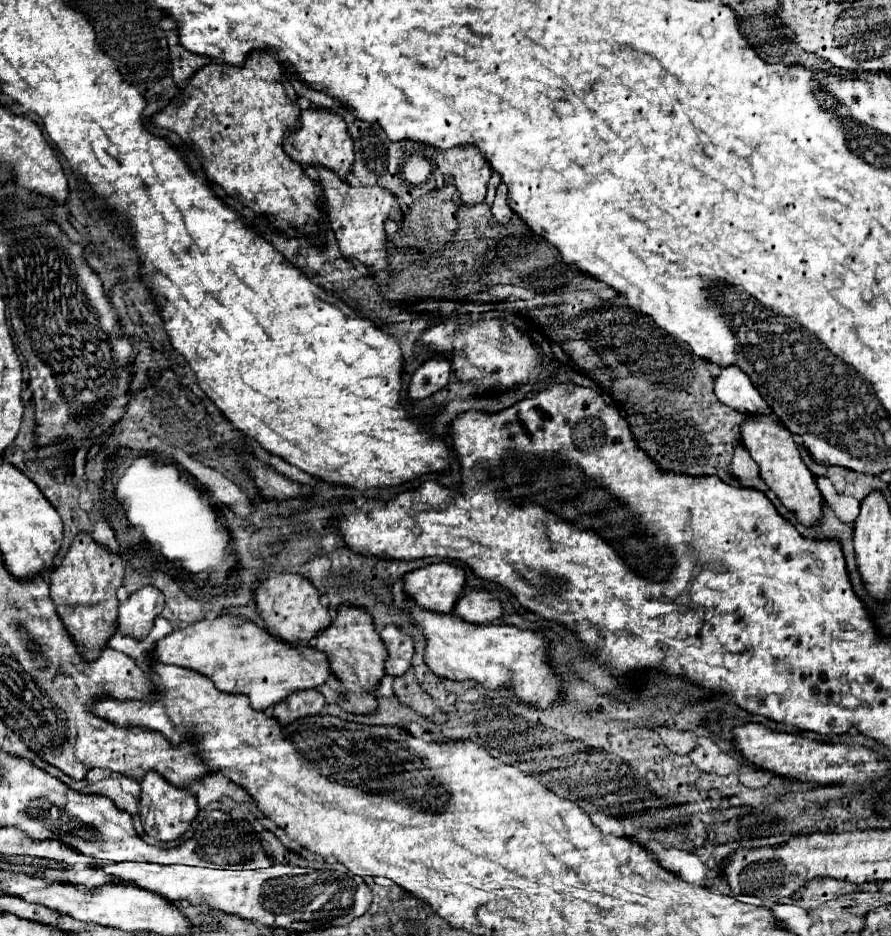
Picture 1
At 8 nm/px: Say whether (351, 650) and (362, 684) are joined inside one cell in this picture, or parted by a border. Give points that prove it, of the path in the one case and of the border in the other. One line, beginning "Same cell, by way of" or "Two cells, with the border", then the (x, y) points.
Same cell, by way of (363, 683)

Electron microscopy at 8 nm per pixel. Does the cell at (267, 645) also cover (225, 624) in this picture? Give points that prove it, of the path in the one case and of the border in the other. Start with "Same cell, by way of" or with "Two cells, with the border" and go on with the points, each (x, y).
Same cell, by way of (247, 652)

